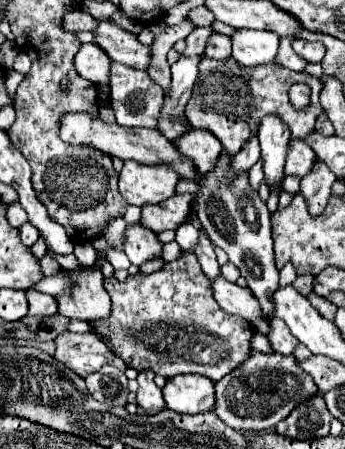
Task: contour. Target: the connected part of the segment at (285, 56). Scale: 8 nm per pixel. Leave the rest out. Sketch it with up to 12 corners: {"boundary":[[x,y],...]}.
{"boundary":[[280,38],[280,66],[302,72],[306,62],[292,50],[288,38]]}

